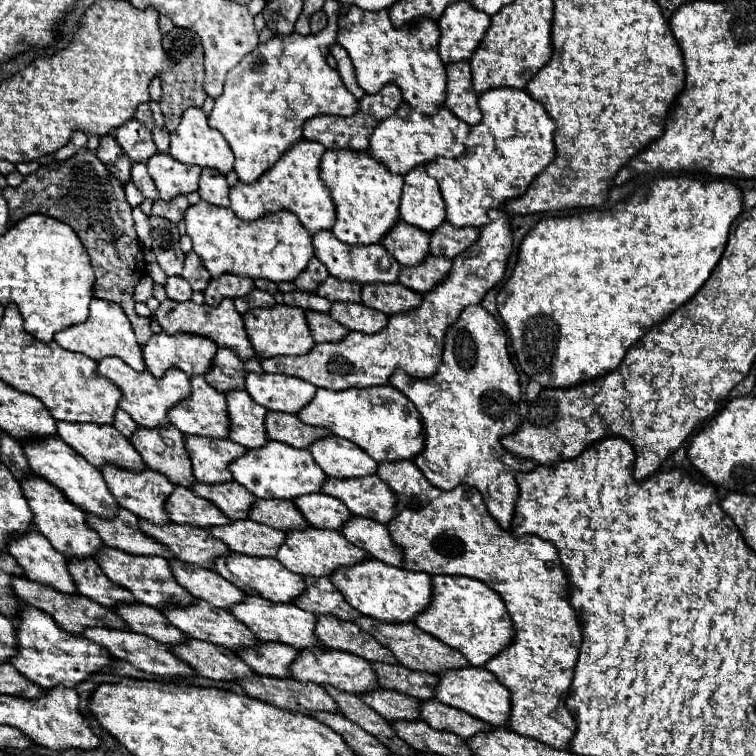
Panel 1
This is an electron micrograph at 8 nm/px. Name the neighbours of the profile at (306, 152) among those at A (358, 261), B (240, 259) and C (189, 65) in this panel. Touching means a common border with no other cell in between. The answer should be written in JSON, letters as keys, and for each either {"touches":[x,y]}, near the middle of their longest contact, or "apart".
{"A":{"touches":[321,230]},"B":{"touches":[272,211]},"C":"apart"}

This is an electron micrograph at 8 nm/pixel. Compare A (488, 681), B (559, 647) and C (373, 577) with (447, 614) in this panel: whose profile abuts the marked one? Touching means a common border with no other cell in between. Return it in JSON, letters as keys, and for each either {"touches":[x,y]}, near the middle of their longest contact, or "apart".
{"A":{"touches":[476,666]},"B":{"touches":[500,598]},"C":{"touches":[430,598]}}

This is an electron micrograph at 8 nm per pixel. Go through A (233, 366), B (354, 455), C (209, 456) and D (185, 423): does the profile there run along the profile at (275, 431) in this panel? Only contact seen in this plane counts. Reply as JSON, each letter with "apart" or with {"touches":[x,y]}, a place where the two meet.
{"A":"apart","B":{"touches":[318,439]},"C":"apart","D":"apart"}

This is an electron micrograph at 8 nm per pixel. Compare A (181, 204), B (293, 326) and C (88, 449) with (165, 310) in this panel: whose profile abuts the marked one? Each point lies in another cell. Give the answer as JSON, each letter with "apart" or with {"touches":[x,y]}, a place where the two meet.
{"A":"apart","B":{"touches":[248,336]},"C":"apart"}

